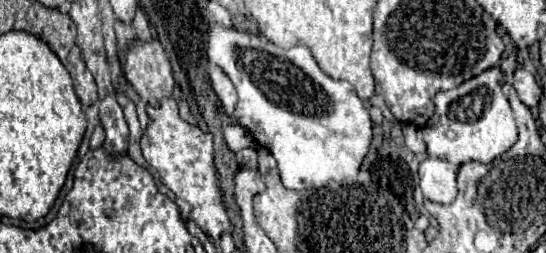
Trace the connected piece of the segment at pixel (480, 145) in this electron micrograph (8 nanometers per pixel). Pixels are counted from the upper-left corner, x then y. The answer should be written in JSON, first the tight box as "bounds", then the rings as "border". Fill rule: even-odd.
{"bounds":[424,68,518,166],"border":[[[490,68],[472,80],[466,80],[458,88],[438,92],[434,96],[434,116],[424,126],[426,150],[434,158],[448,160],[456,166],[466,162],[490,164],[494,158],[510,150],[518,140],[518,128],[506,96],[502,94],[502,74],[498,68]],[[452,104],[452,118],[450,118]]]}

